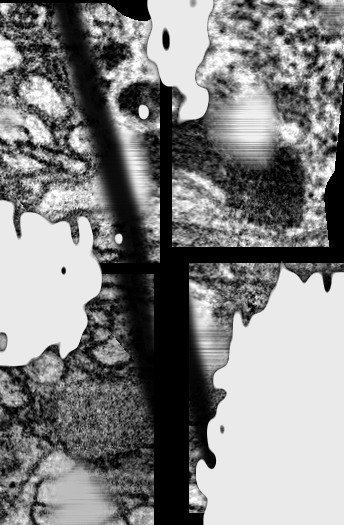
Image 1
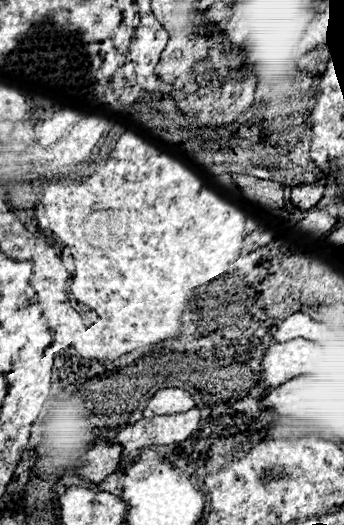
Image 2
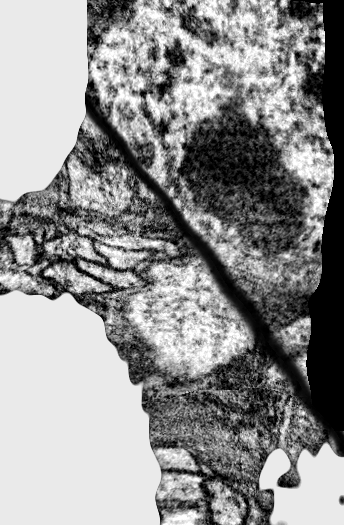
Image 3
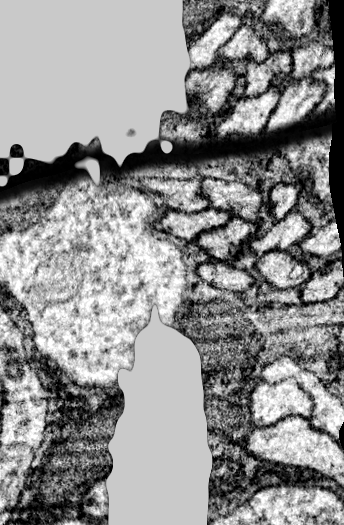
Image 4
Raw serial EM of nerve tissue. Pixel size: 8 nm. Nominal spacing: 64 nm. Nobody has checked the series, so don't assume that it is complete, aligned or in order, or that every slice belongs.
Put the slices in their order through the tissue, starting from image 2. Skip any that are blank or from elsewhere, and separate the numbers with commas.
2, 4, 3, 1

